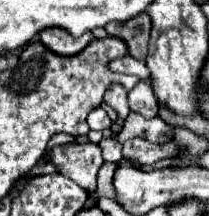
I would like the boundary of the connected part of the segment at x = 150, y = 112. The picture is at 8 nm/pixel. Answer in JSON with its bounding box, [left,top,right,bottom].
[129,82,157,118]

